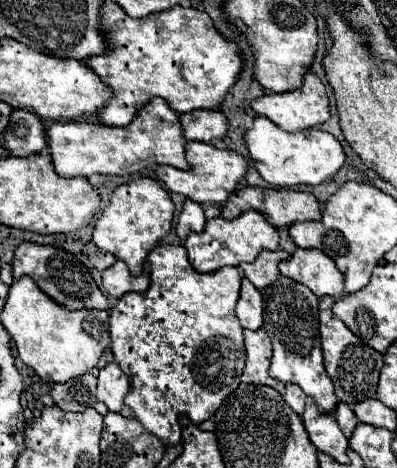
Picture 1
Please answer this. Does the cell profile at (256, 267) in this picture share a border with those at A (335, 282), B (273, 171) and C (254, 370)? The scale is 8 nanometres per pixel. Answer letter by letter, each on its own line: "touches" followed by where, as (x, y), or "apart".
A: touches (279, 262)
B: apart
C: apart

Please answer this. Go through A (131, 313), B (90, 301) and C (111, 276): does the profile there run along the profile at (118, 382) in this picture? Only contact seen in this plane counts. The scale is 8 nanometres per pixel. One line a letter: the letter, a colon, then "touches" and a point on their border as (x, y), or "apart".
A: touches (126, 376)
B: apart
C: apart

